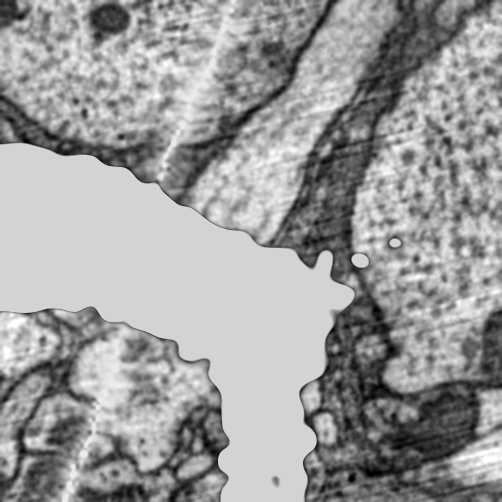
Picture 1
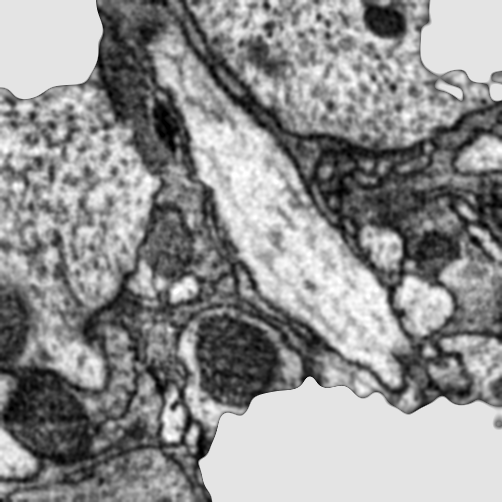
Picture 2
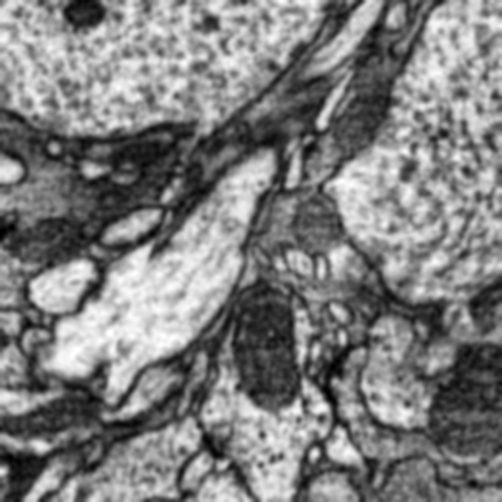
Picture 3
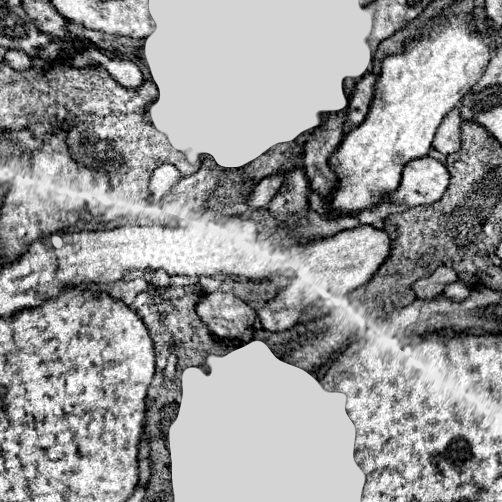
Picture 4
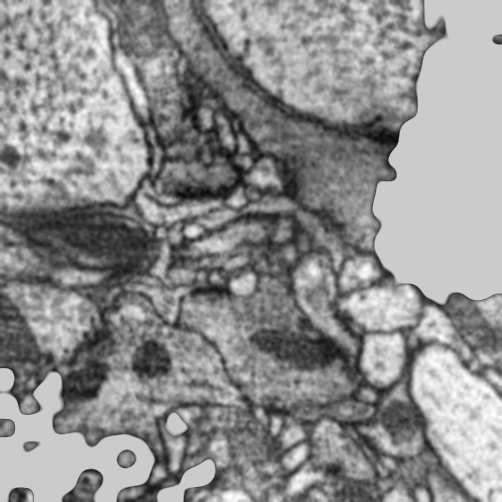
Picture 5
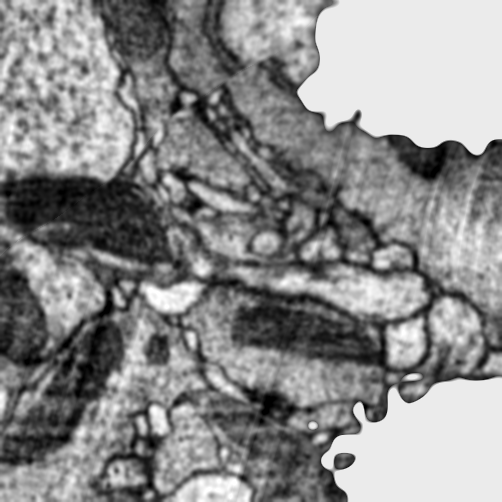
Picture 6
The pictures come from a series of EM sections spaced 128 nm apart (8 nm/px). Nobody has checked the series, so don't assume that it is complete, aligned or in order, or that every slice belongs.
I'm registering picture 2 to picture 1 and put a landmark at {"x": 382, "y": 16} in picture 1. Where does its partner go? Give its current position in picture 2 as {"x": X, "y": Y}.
{"x": 113, "y": 2}

